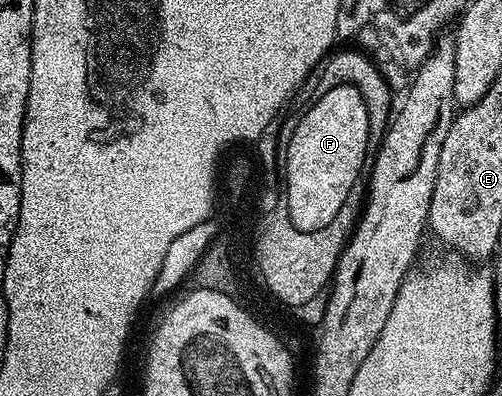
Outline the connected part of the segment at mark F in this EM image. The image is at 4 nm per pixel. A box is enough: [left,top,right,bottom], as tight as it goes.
[282,85,370,233]

